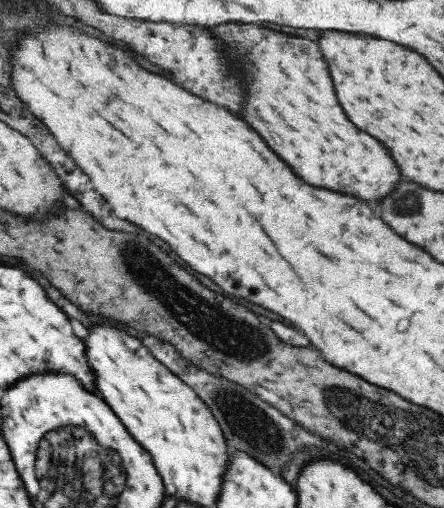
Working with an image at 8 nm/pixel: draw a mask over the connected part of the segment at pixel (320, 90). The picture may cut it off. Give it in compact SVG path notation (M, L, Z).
M220 24L212 28L212 37L224 41L223 51L232 57L232 65L242 71L246 77L248 89L248 105L244 105L244 119L288 161L304 181L316 187L340 189L340 193L356 195L362 199L380 201L386 197L400 181L400 169L392 159L390 151L372 135L358 129L344 113L338 103L332 75L328 71L328 63L324 61L316 40L290 37L286 33L278 33L272 29L264 29L254 25Z

